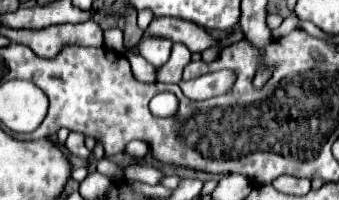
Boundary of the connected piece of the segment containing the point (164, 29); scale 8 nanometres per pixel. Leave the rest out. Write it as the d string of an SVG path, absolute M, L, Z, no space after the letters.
M166 16L154 18L146 28L142 40L144 38L168 38L172 42L184 44L190 52L204 52L206 48L216 44L216 40L194 22L184 22L180 18L166 18Z

